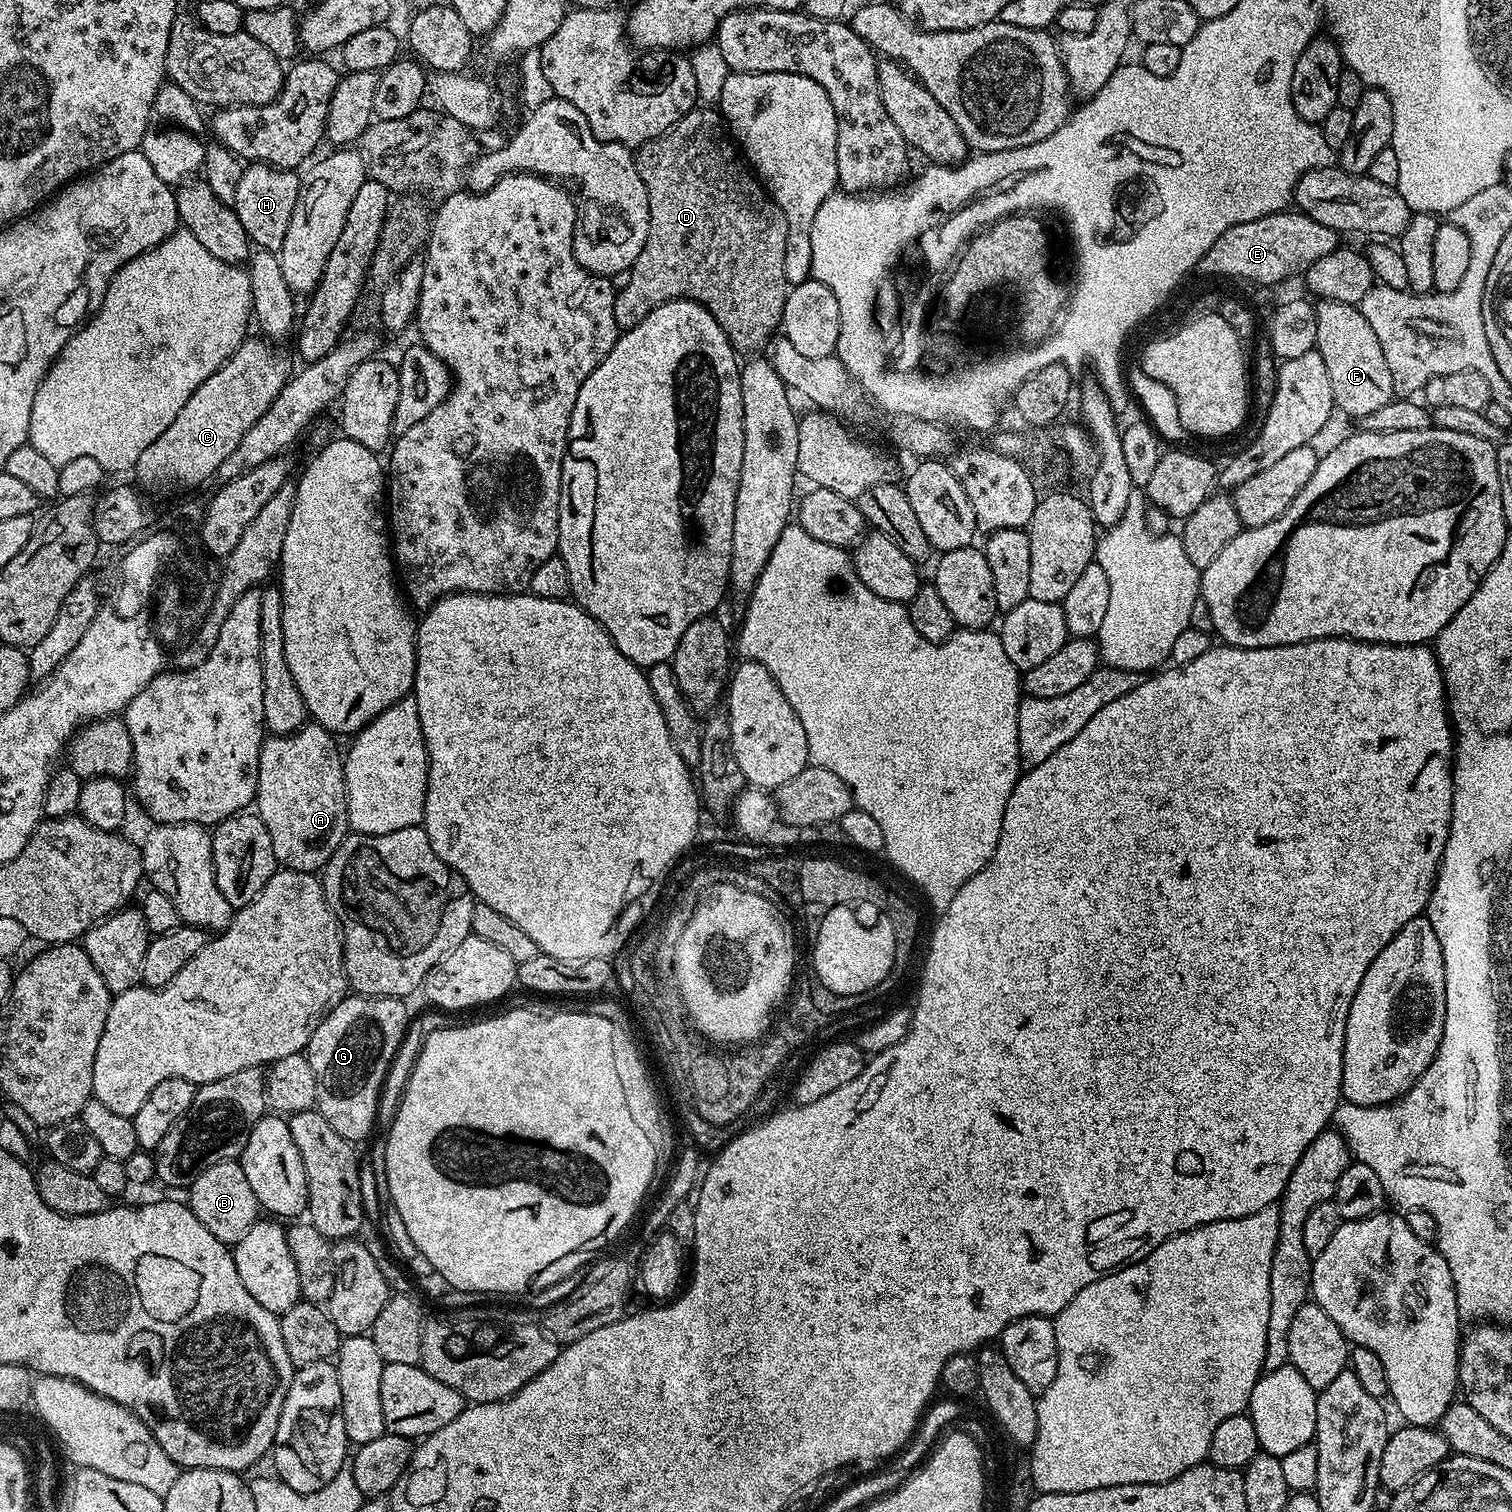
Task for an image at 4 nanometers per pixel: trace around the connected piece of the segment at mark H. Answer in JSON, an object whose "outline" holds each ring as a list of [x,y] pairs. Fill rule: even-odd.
{"outline":[[[254,162],[245,167],[235,180],[234,211],[244,227],[244,233],[257,249],[279,253],[290,214],[300,193],[301,177],[295,171],[273,166],[268,162]]]}

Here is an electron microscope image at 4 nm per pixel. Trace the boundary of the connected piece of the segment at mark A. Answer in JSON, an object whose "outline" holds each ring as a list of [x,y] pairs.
{"outline":[[[308,722],[295,734],[269,735],[260,751],[254,808],[270,834],[270,842],[274,842],[277,865],[283,866],[287,871],[319,873],[327,866],[329,858],[334,850],[338,850],[345,836],[349,835],[344,761],[342,752],[336,749],[336,740],[337,737],[327,732],[321,724]]]}

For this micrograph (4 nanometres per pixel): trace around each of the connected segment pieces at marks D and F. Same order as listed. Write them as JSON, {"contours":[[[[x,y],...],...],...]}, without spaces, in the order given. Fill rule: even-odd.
{"contours":[[[[697,106],[692,111],[687,112],[678,122],[674,122],[674,126],[670,126],[670,130],[666,130],[658,138],[640,145],[634,159],[638,174],[646,186],[648,233],[646,234],[646,242],[642,246],[642,252],[638,254],[638,258],[626,273],[628,281],[621,288],[619,285],[614,298],[614,318],[616,319],[617,329],[633,328],[635,324],[642,322],[642,318],[646,318],[646,314],[650,314],[655,308],[671,300],[692,300],[708,311],[716,319],[718,326],[722,326],[722,330],[728,335],[728,340],[737,353],[744,354],[744,352],[758,351],[768,339],[767,344],[777,335],[783,318],[783,306],[789,294],[790,285],[786,282],[786,270],[784,269],[788,223],[783,210],[772,201],[764,185],[753,175],[749,165],[742,159],[737,145],[726,131],[723,116],[715,107]]],[[[1320,300],[1316,309],[1316,348],[1322,354],[1327,369],[1330,370],[1330,382],[1336,399],[1335,407],[1345,412],[1350,418],[1359,418],[1374,414],[1394,399],[1390,369],[1386,366],[1386,358],[1382,354],[1382,346],[1378,346],[1378,338],[1370,324],[1360,313],[1359,307],[1351,304],[1339,304],[1336,300]]]]}

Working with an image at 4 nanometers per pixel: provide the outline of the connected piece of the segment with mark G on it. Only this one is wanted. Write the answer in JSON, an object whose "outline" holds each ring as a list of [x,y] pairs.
{"outline":[[[348,994],[345,1000],[337,999],[332,1007],[324,1013],[322,1022],[310,1038],[306,1055],[314,1070],[316,1079],[316,1108],[338,1130],[343,1140],[357,1142],[367,1141],[372,1128],[377,1127],[377,1113],[381,1088],[384,1085],[388,1068],[395,1058],[404,1034],[408,1029],[410,1017],[403,999],[394,996],[358,996]]]}

